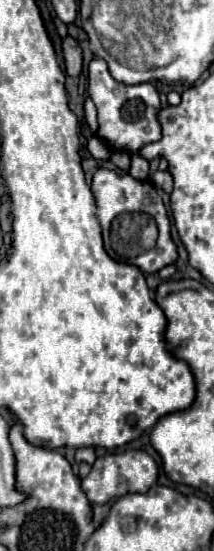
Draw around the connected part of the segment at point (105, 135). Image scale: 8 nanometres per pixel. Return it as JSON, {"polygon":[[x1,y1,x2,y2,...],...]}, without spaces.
{"polygon":[[95,58,89,64,89,96,97,106,99,116,99,132,97,136,105,140,115,150,135,152,149,142,157,142,161,138,161,126,157,122,157,112,161,110,159,94,153,84,137,84,125,86,111,78,105,60]]}

